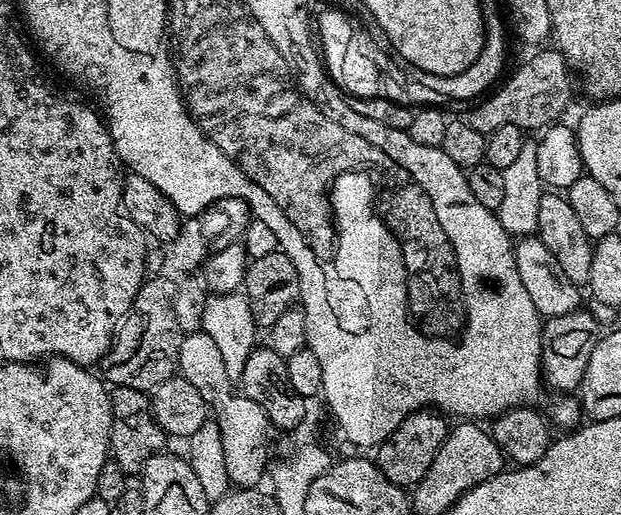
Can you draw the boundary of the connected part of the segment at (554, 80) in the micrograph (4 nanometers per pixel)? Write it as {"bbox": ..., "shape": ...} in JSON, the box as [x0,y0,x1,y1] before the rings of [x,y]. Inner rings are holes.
{"bbox":[467,49,574,137],"shape":[[[556,49],[535,52],[526,63],[519,64],[517,72],[507,79],[492,93],[474,102],[470,106],[473,108],[470,109],[469,115],[467,114],[471,129],[479,129],[479,133],[483,133],[486,137],[503,125],[519,125],[519,129],[526,133],[544,129],[564,116],[561,114],[568,109],[569,102],[573,99],[574,72],[569,62]]]}

